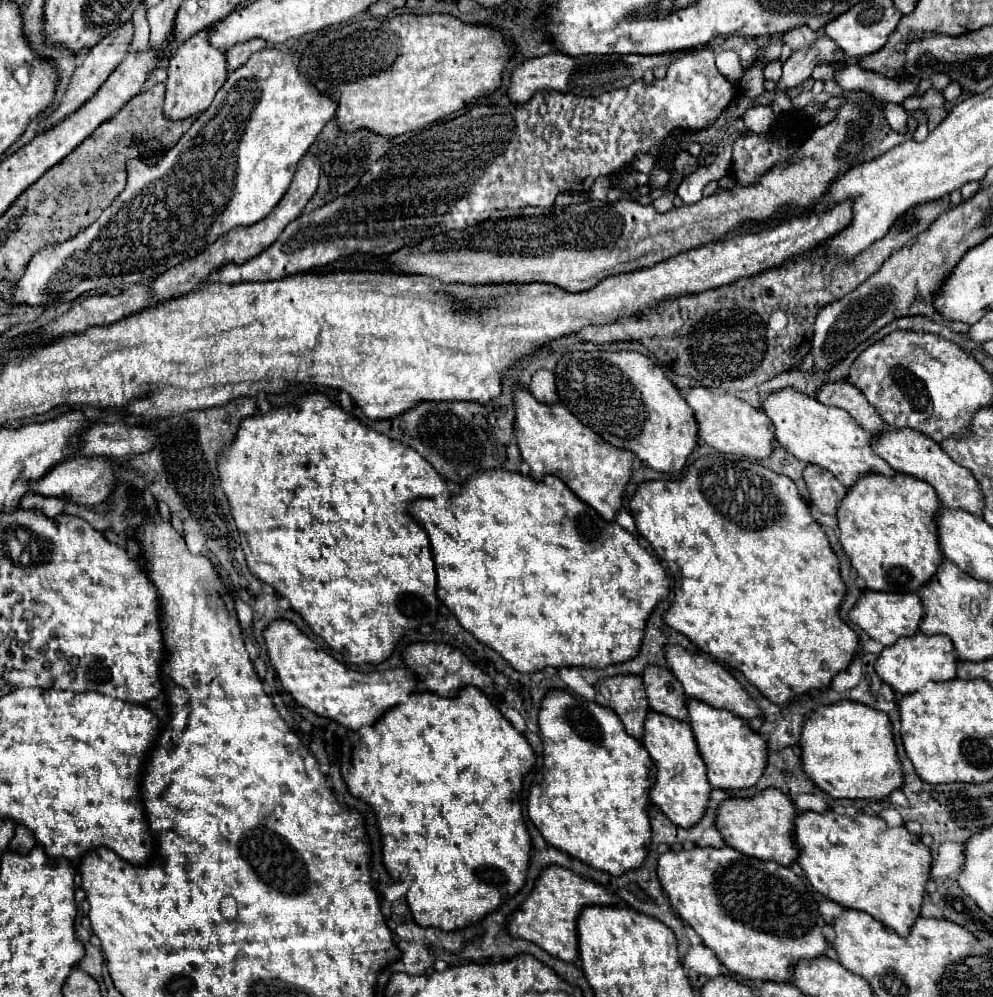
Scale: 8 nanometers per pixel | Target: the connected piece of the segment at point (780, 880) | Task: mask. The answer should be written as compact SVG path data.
M692 847L692 849L668 849L658 857L658 879L662 889L678 913L704 941L704 947L712 949L720 963L734 975L760 981L790 981L792 969L798 959L814 959L824 955L826 939L822 935L824 919L818 913L810 887L790 871L774 861L760 861L748 857L732 847Z

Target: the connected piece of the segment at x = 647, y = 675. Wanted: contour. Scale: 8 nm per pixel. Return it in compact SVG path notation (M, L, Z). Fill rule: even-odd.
M648 665L642 673L642 681L644 681L644 691L648 697L650 709L674 719L688 721L688 713L684 707L688 697L680 681L670 673L670 669Z

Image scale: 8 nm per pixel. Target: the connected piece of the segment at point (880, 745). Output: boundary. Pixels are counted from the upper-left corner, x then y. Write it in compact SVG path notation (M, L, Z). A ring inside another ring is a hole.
M856 701L820 705L804 719L800 733L800 763L806 777L830 797L884 799L902 785L888 715Z

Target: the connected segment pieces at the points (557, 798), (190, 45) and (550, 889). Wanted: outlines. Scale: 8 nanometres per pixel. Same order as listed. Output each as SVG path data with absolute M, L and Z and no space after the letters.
M550 689L542 703L540 703L540 713L538 713L538 727L540 727L540 737L542 737L542 747L544 747L544 761L542 761L542 769L536 772L534 779L530 785L527 796L527 813L530 815L530 821L538 827L538 831L542 833L542 837L556 849L588 863L594 869L606 871L610 875L622 875L628 869L640 867L648 847L650 847L650 819L648 819L648 789L654 783L654 767L650 761L650 755L646 755L646 749L642 749L642 743L634 737L630 737L626 733L626 729L622 729L622 721L618 719L618 715L610 709L604 709L602 705L596 705L594 701L588 701L576 693L568 693L562 689Z
M208 29L196 33L188 41L184 41L172 59L168 61L168 81L166 81L166 103L164 113L172 119L186 119L190 115L200 115L206 107L210 107L214 95L224 85L228 77L226 51L210 45Z
M548 865L534 883L532 893L526 897L520 909L516 909L506 923L506 931L512 937L520 937L536 943L550 955L562 961L574 961L578 957L578 939L576 939L576 917L586 905L612 905L618 903L618 897L606 893L604 887L592 883L566 867Z

